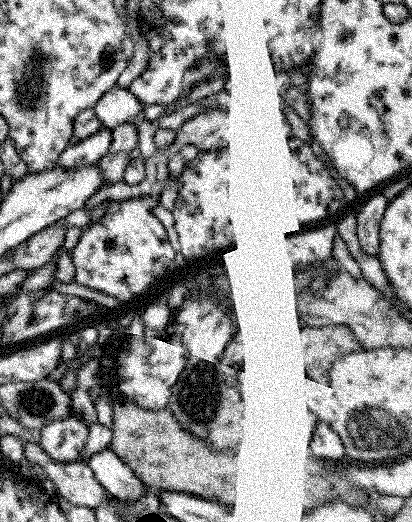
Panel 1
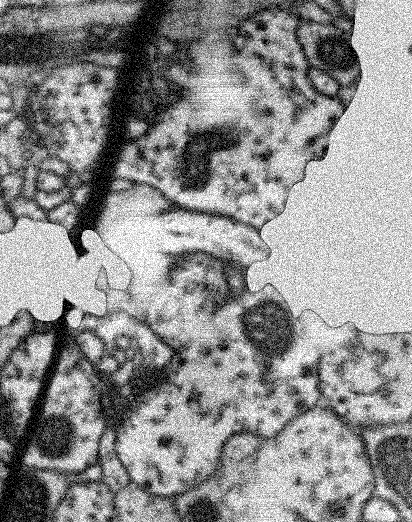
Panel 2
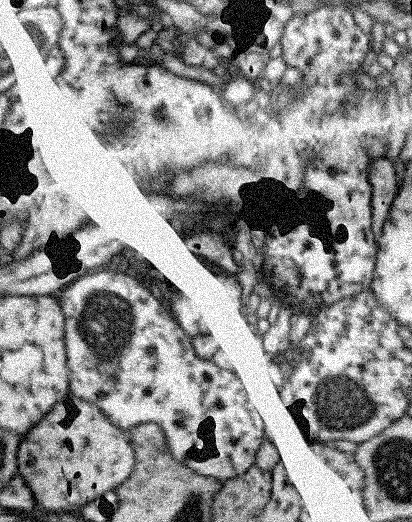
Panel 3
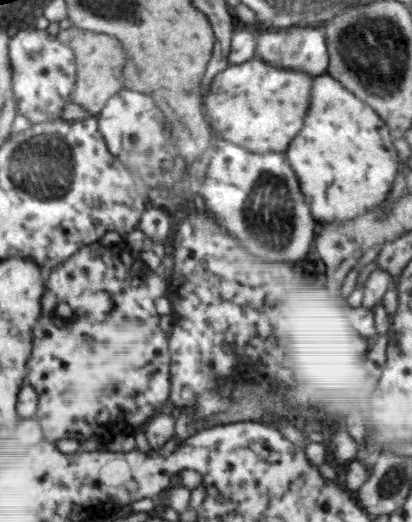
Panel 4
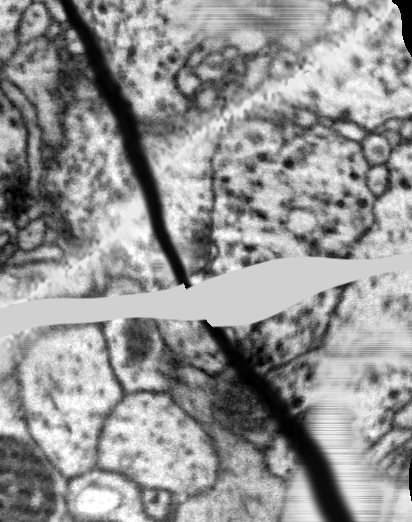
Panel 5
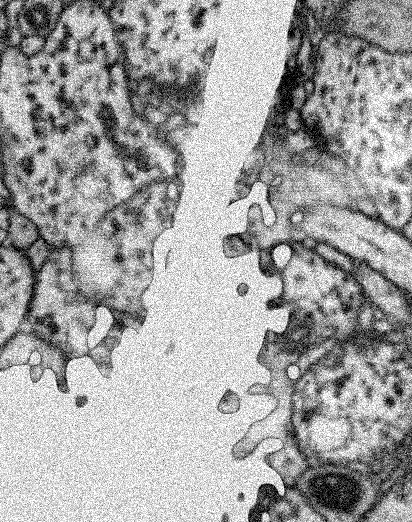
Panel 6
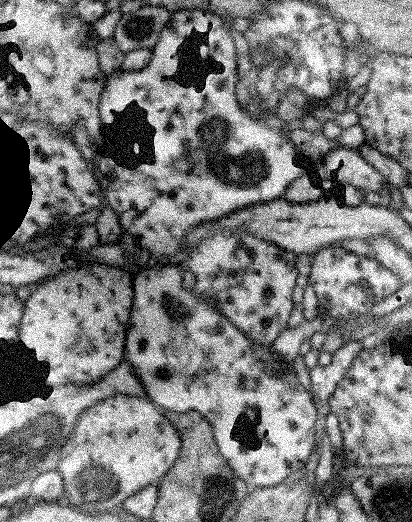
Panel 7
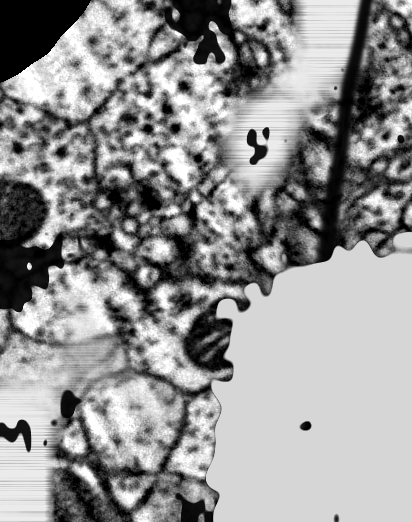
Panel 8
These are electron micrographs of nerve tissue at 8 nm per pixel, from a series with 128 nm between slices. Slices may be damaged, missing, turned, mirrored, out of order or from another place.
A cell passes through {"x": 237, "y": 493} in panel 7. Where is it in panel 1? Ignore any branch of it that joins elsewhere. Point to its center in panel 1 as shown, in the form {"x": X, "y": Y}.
{"x": 203, "y": 397}

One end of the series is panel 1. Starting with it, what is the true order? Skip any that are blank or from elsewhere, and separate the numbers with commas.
1, 6, 7, 2, 3, 8, 4, 5

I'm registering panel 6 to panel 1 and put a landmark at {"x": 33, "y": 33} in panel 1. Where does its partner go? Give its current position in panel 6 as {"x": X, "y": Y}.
{"x": 381, "y": 87}

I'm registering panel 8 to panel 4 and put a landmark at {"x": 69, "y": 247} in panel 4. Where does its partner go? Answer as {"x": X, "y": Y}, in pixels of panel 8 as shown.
{"x": 84, "y": 171}

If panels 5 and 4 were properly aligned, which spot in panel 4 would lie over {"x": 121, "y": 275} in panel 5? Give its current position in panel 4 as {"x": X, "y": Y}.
{"x": 285, "y": 247}

